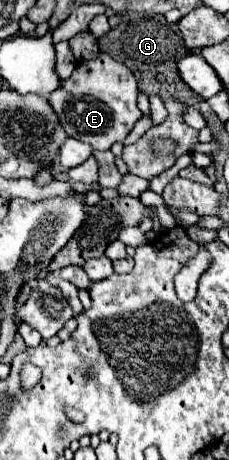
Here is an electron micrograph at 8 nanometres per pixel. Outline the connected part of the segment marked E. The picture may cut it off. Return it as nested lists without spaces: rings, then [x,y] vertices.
[[[99,51],[89,63],[77,63],[73,75],[61,81],[61,87],[49,95],[49,105],[69,137],[89,143],[93,149],[107,151],[113,143],[123,141],[135,121],[141,119],[143,113],[137,107],[137,93],[133,71],[109,53]]]

